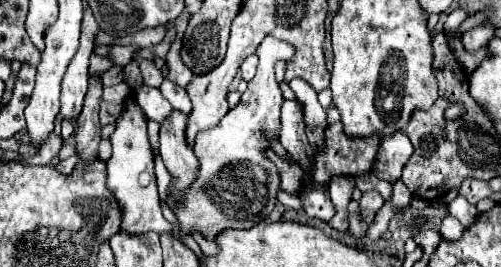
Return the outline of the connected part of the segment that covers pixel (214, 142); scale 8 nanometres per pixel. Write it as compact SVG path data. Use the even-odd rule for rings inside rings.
M273 35L263 37L257 47L259 67L255 77L249 81L241 101L231 109L217 127L201 131L195 139L195 157L199 159L199 177L191 183L191 191L183 195L183 203L175 207L167 195L165 203L177 217L177 235L189 237L201 233L213 241L223 229L251 229L261 223L277 203L279 175L275 165L265 157L265 149L271 139L279 137L279 109L283 95L275 81L275 63L291 59L295 47L291 43L275 39Z

